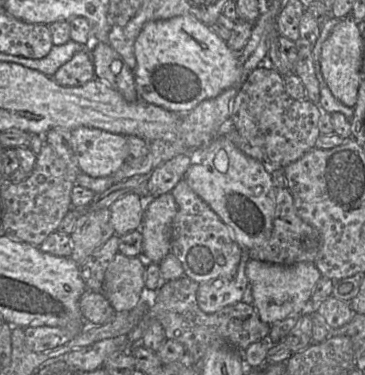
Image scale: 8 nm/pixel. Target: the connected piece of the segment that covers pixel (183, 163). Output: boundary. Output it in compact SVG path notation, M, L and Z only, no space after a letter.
M177 155L155 168L148 176L150 198L170 193L175 185L184 177L191 165L189 155Z

